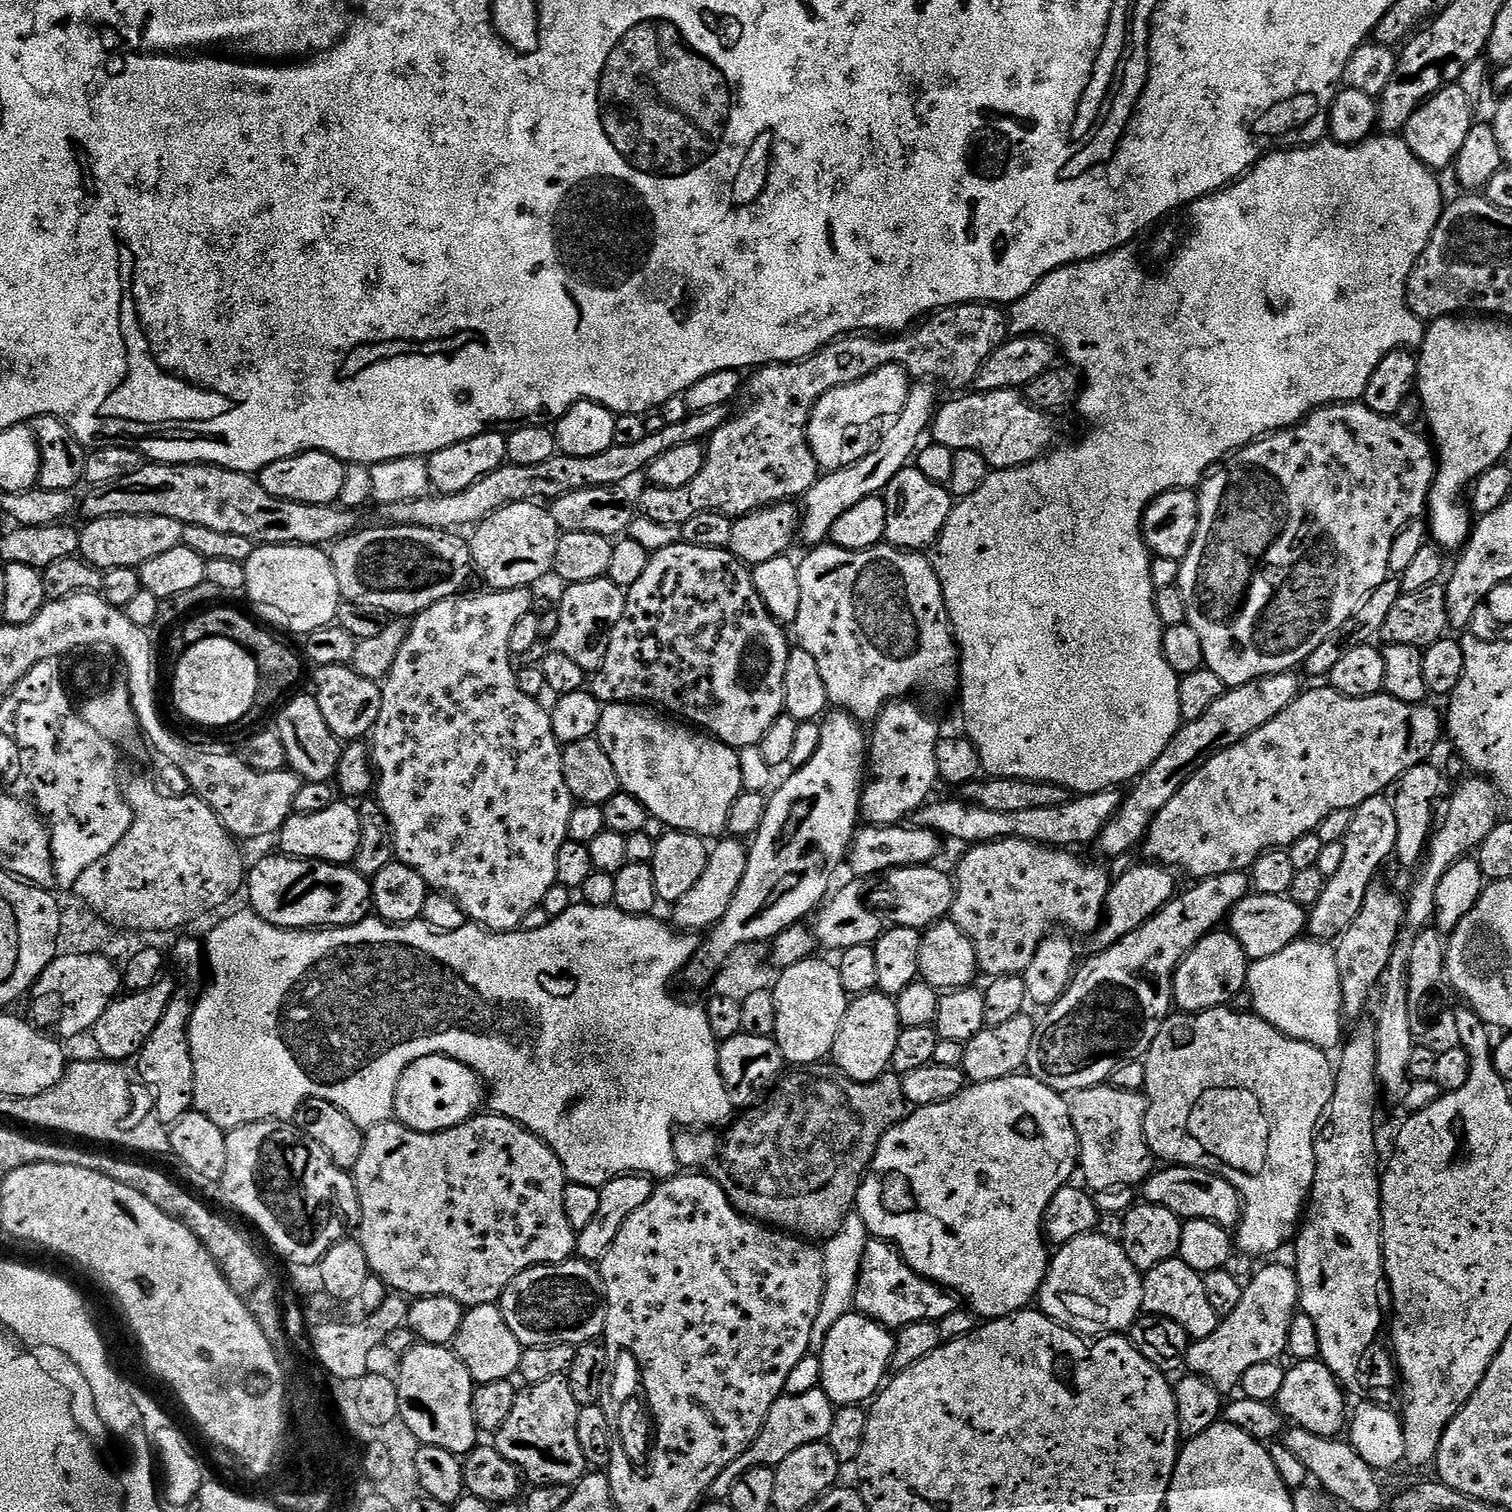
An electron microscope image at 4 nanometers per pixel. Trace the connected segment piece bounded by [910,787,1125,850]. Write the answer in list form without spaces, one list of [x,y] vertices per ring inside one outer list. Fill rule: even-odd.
[[[1119,787],[1107,788],[1101,792],[1073,795],[1062,805],[1017,810],[1013,813],[995,813],[994,810],[977,807],[975,803],[965,802],[960,798],[956,798],[956,800],[933,799],[912,813],[910,820],[915,827],[925,828],[944,838],[949,836],[952,840],[965,840],[965,845],[968,846],[1013,836],[1035,844],[1061,850],[1072,850],[1077,847],[1075,844],[1088,844],[1091,840],[1092,843],[1099,841],[1100,832],[1106,826],[1106,822],[1110,822],[1110,818],[1114,818],[1114,814],[1120,809],[1124,798],[1125,793]]]

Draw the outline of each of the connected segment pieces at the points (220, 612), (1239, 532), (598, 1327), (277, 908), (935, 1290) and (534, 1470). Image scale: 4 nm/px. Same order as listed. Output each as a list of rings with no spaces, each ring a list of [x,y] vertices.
[[[208,608],[205,612],[200,612],[197,616],[190,617],[181,628],[173,630],[172,648],[176,651],[176,654],[182,654],[191,644],[202,642],[206,638],[226,638],[246,649],[258,666],[261,686],[261,690],[256,696],[256,704],[252,707],[250,716],[251,719],[260,720],[264,716],[264,711],[279,698],[280,692],[294,687],[299,682],[302,656],[293,645],[292,649],[286,641],[279,640],[275,636],[277,633],[271,627],[265,626],[259,619],[256,620],[251,620],[246,613],[239,612],[236,608]]]
[[[1364,402],[1330,404],[1326,408],[1317,408],[1293,428],[1282,428],[1238,449],[1204,477],[1198,488],[1198,530],[1190,550],[1179,561],[1180,573],[1177,574],[1174,584],[1186,602],[1186,622],[1202,641],[1206,667],[1218,674],[1218,678],[1222,678],[1228,688],[1249,684],[1263,676],[1290,672],[1299,669],[1303,660],[1311,661],[1319,653],[1322,642],[1329,640],[1364,605],[1364,599],[1390,578],[1391,547],[1408,524],[1425,515],[1438,467],[1433,445],[1427,439],[1424,441],[1414,429],[1399,424],[1398,420],[1392,416],[1380,416]]]
[[[573,1258],[561,1264],[539,1264],[518,1274],[506,1286],[498,1301],[500,1313],[506,1318],[506,1326],[514,1330],[521,1345],[530,1348],[550,1348],[553,1346],[577,1346],[599,1341],[604,1335],[608,1301],[604,1299],[604,1283],[599,1267],[595,1263]]]
[[[275,854],[264,856],[246,872],[246,893],[251,911],[279,928],[315,930],[318,928],[345,928],[365,919],[373,911],[372,885],[369,877],[360,876],[355,867],[343,864],[327,864],[321,860],[296,860],[293,856]]]
[[[869,1239],[862,1254],[854,1305],[861,1316],[868,1316],[889,1330],[899,1330],[912,1323],[938,1322],[946,1314],[954,1314],[957,1306],[956,1293],[915,1272],[889,1241]]]
[[[559,1375],[525,1387],[517,1391],[510,1418],[506,1418],[500,1431],[495,1433],[494,1447],[506,1462],[519,1469],[527,1479],[529,1476],[533,1485],[575,1486],[590,1468],[582,1454],[582,1446],[578,1446],[576,1427],[581,1407],[567,1379]]]

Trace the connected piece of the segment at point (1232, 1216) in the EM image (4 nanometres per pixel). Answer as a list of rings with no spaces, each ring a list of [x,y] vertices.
[[[1184,1165],[1166,1166],[1153,1171],[1141,1185],[1143,1199],[1149,1204],[1166,1206],[1181,1220],[1214,1221],[1226,1229],[1237,1227],[1243,1219],[1243,1201],[1221,1176]]]

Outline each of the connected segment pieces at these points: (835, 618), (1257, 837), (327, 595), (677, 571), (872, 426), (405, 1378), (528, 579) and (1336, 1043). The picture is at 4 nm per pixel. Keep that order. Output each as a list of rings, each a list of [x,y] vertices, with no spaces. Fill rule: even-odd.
[[[825,542],[821,544],[820,547],[811,549],[811,551],[809,551],[807,554],[809,556],[806,557],[804,561],[800,560],[798,564],[800,571],[798,574],[798,582],[801,583],[801,605],[798,606],[798,614],[794,623],[794,629],[796,629],[796,636],[794,632],[794,640],[799,648],[806,650],[806,654],[810,654],[810,658],[814,658],[814,662],[818,666],[818,674],[822,674],[822,686],[826,686],[826,694],[828,695],[829,705],[835,706],[837,709],[847,712],[848,715],[856,717],[857,721],[865,722],[864,720],[868,720],[867,722],[872,722],[875,721],[877,716],[879,716],[880,711],[883,710],[885,704],[891,704],[893,700],[911,697],[913,695],[911,692],[914,691],[915,688],[925,688],[926,691],[937,692],[937,694],[940,696],[955,697],[957,695],[960,686],[958,645],[955,635],[952,631],[952,621],[948,618],[948,607],[944,605],[944,591],[942,590],[942,586],[940,585],[940,579],[938,578],[938,574],[936,573],[933,561],[929,559],[929,557],[928,560],[926,557],[924,557],[927,555],[921,554],[920,552],[910,552],[903,548],[894,548],[887,542],[878,543],[874,547],[867,548],[866,550],[862,550],[861,552],[851,552],[850,550],[846,550],[845,548],[839,548],[839,546],[834,543]]]
[[[1330,686],[1323,687],[1316,688],[1313,692],[1308,692],[1308,690],[1301,691],[1294,703],[1286,706],[1286,710],[1282,710],[1282,714],[1278,714],[1273,720],[1266,722],[1266,726],[1254,730],[1254,734],[1250,734],[1234,746],[1215,752],[1181,786],[1178,794],[1174,794],[1174,798],[1170,798],[1170,802],[1166,802],[1166,806],[1162,806],[1162,810],[1158,810],[1154,822],[1148,827],[1146,837],[1146,845],[1148,844],[1147,859],[1157,865],[1167,866],[1172,870],[1181,868],[1182,871],[1196,876],[1192,878],[1197,881],[1208,880],[1211,876],[1222,876],[1227,872],[1243,872],[1251,869],[1257,857],[1260,857],[1265,852],[1269,850],[1287,850],[1291,848],[1293,842],[1298,838],[1313,835],[1317,831],[1316,827],[1323,820],[1330,819],[1335,812],[1346,811],[1345,813],[1347,813],[1349,810],[1356,809],[1362,802],[1366,802],[1366,798],[1374,798],[1387,793],[1399,781],[1400,777],[1406,774],[1406,770],[1425,763],[1431,757],[1428,755],[1435,750],[1440,736],[1442,740],[1441,713],[1439,716],[1434,709],[1428,708],[1429,706],[1407,704],[1387,694],[1371,696],[1370,698],[1350,698],[1342,695],[1341,692],[1334,691]]]
[[[306,544],[256,546],[243,566],[243,591],[248,594],[249,602],[260,608],[259,615],[265,621],[273,620],[268,622],[277,629],[285,628],[288,632],[303,634],[310,630],[327,628],[336,620],[342,597],[338,590],[338,578],[334,574],[331,555],[323,547]]]
[[[683,542],[672,544],[664,549],[653,551],[649,555],[648,565],[642,578],[638,578],[638,582],[634,582],[634,586],[626,589],[626,610],[622,610],[622,618],[614,625],[612,633],[608,636],[606,658],[602,662],[602,666],[591,677],[590,691],[601,705],[643,702],[645,705],[655,706],[665,713],[673,712],[676,715],[672,715],[673,717],[703,730],[709,736],[717,738],[732,748],[737,750],[755,749],[765,734],[774,726],[775,720],[785,715],[784,683],[786,682],[786,666],[790,651],[790,636],[789,633],[787,636],[783,630],[785,629],[781,622],[772,616],[770,610],[764,605],[758,590],[755,589],[749,565],[743,564],[733,552],[728,551],[727,548],[703,548],[702,546],[690,546]]]
[[[887,364],[858,382],[840,384],[830,389],[808,413],[806,425],[806,448],[812,451],[811,459],[817,469],[824,472],[842,470],[854,466],[876,449],[880,439],[898,422],[898,414],[906,410],[913,381],[901,364]]]
[[[419,1342],[413,1343],[413,1345],[413,1348],[401,1358],[400,1377],[396,1376],[394,1380],[400,1407],[399,1419],[416,1435],[421,1445],[440,1447],[459,1458],[464,1458],[478,1444],[478,1440],[476,1440],[478,1429],[472,1413],[474,1381],[470,1370],[466,1370],[466,1366],[458,1359],[451,1347]]]
[[[536,502],[508,504],[499,508],[475,525],[473,536],[470,536],[472,550],[472,567],[485,580],[489,589],[505,592],[511,588],[528,588],[536,584],[547,572],[553,571],[556,563],[556,547],[561,538],[560,528],[554,522],[551,511]]]
[[[1301,938],[1294,941],[1286,950],[1280,950],[1270,958],[1262,958],[1249,963],[1247,995],[1252,995],[1251,1011],[1261,1016],[1266,1023],[1274,1026],[1283,1036],[1306,1042],[1315,1048],[1339,1049],[1345,1035],[1344,1003],[1340,985],[1336,950],[1331,943],[1315,938]]]

